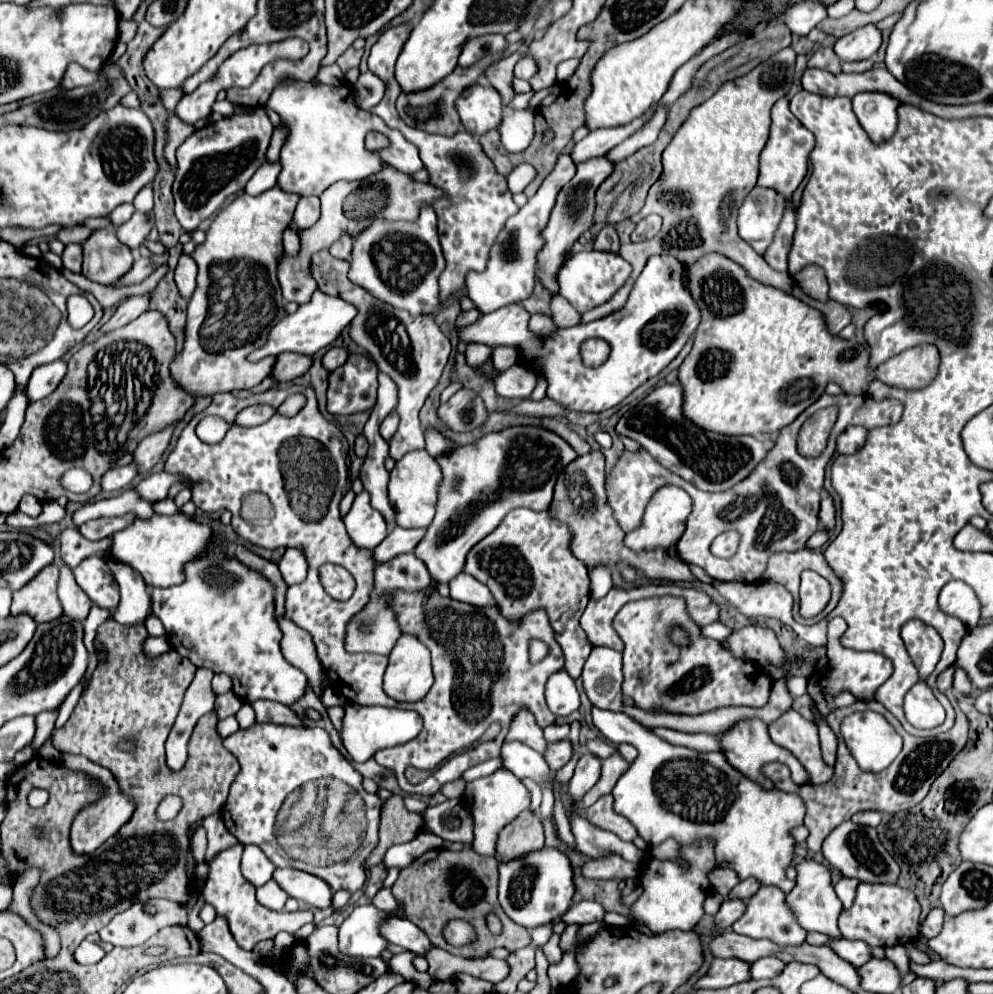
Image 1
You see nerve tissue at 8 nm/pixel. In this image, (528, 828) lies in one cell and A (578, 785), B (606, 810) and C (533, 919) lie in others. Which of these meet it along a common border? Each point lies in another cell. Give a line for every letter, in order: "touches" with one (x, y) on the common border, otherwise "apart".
A: apart
B: apart
C: touches (521, 854)

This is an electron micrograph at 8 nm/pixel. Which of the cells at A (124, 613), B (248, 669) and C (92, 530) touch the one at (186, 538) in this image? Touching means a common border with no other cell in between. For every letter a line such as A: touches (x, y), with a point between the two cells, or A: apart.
A: touches (132, 568)
B: touches (183, 565)
C: touches (125, 526)

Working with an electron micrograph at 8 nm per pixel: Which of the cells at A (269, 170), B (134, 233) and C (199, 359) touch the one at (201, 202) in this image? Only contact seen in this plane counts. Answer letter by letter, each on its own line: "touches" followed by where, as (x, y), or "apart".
A: touches (252, 175)
B: apart
C: touches (218, 211)

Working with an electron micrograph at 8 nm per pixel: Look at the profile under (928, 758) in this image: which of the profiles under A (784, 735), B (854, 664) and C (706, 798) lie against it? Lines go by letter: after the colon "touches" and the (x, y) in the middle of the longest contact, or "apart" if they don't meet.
A: touches (825, 782)
B: touches (865, 700)
C: touches (803, 803)

